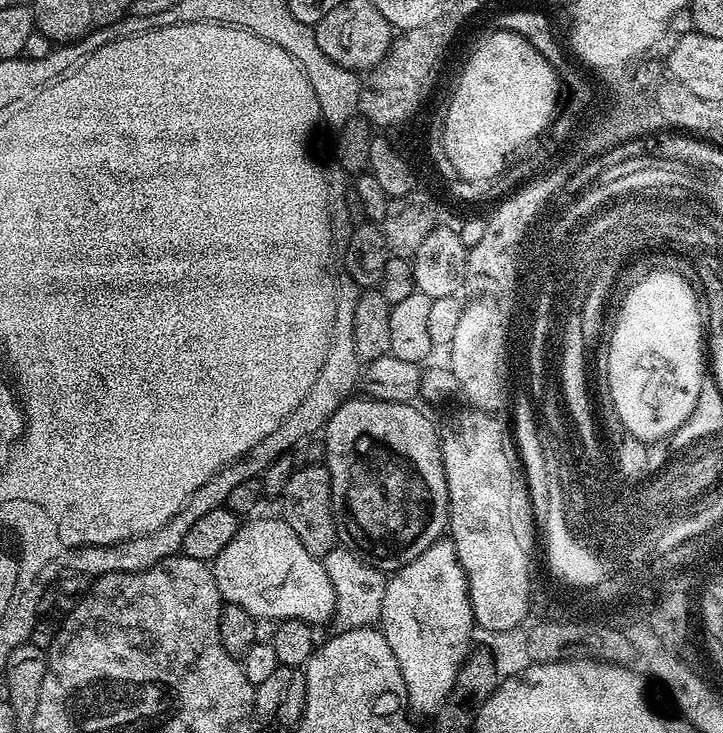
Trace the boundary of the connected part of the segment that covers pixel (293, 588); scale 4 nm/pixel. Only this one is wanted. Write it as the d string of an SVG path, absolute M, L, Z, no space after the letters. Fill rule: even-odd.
M283 518L241 523L238 534L234 534L230 542L226 542L222 554L218 554L216 559L211 561L210 567L221 597L227 603L238 605L256 620L304 620L308 624L319 626L328 619L333 619L336 610L335 588L331 585L323 563L312 556L310 550L302 546L302 542L298 542L298 534L290 530Z

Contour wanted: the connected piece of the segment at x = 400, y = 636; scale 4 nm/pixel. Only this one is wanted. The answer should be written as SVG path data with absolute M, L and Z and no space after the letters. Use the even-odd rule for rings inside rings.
M449 539L437 540L418 558L404 564L387 579L378 627L386 642L390 642L394 658L398 658L398 670L402 670L402 682L408 691L406 704L417 717L435 717L437 710L448 702L452 687L456 685L456 675L460 673L460 665L466 659L464 651L468 648L468 634L473 626L468 579L457 560L456 548Z

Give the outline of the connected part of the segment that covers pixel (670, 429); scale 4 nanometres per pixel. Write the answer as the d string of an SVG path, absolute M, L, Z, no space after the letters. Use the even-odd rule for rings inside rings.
M674 270L654 271L637 279L619 301L606 355L608 396L621 426L633 436L631 439L664 440L680 430L696 407L706 375L706 324L703 319L700 321L700 304L691 282Z

